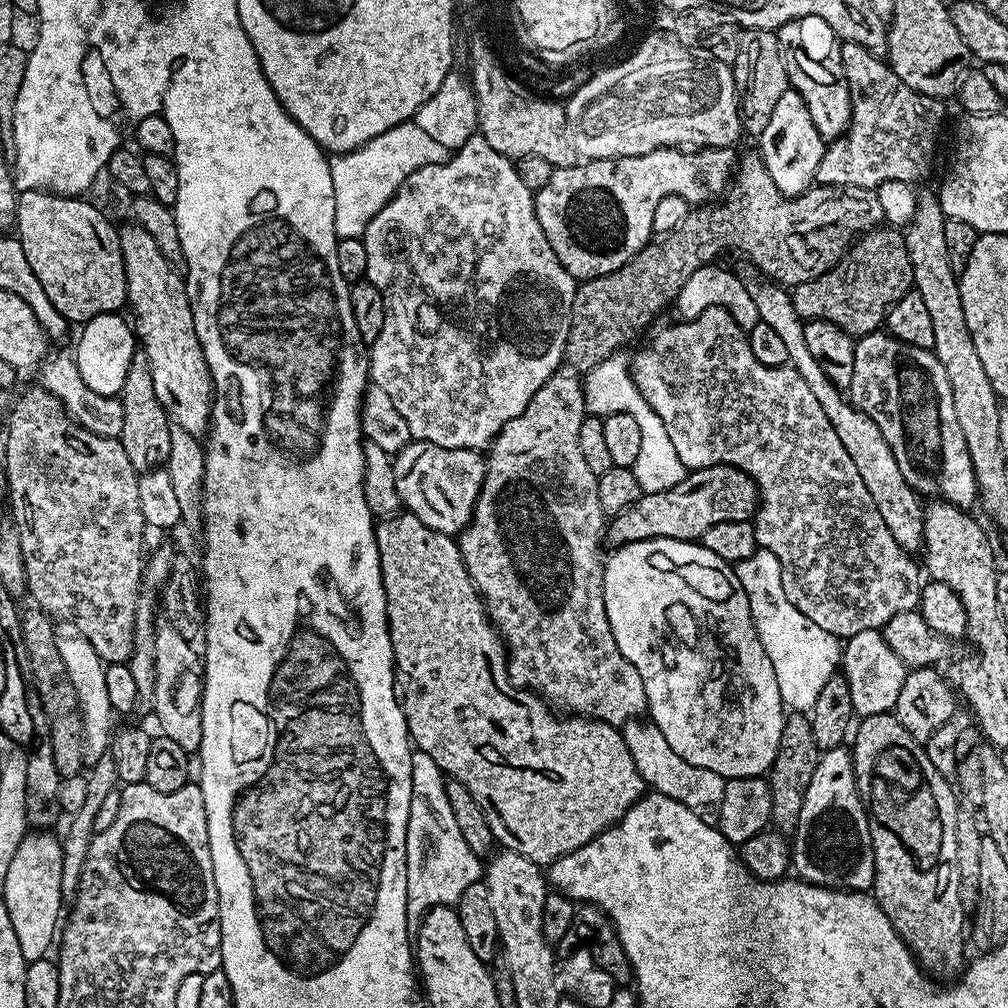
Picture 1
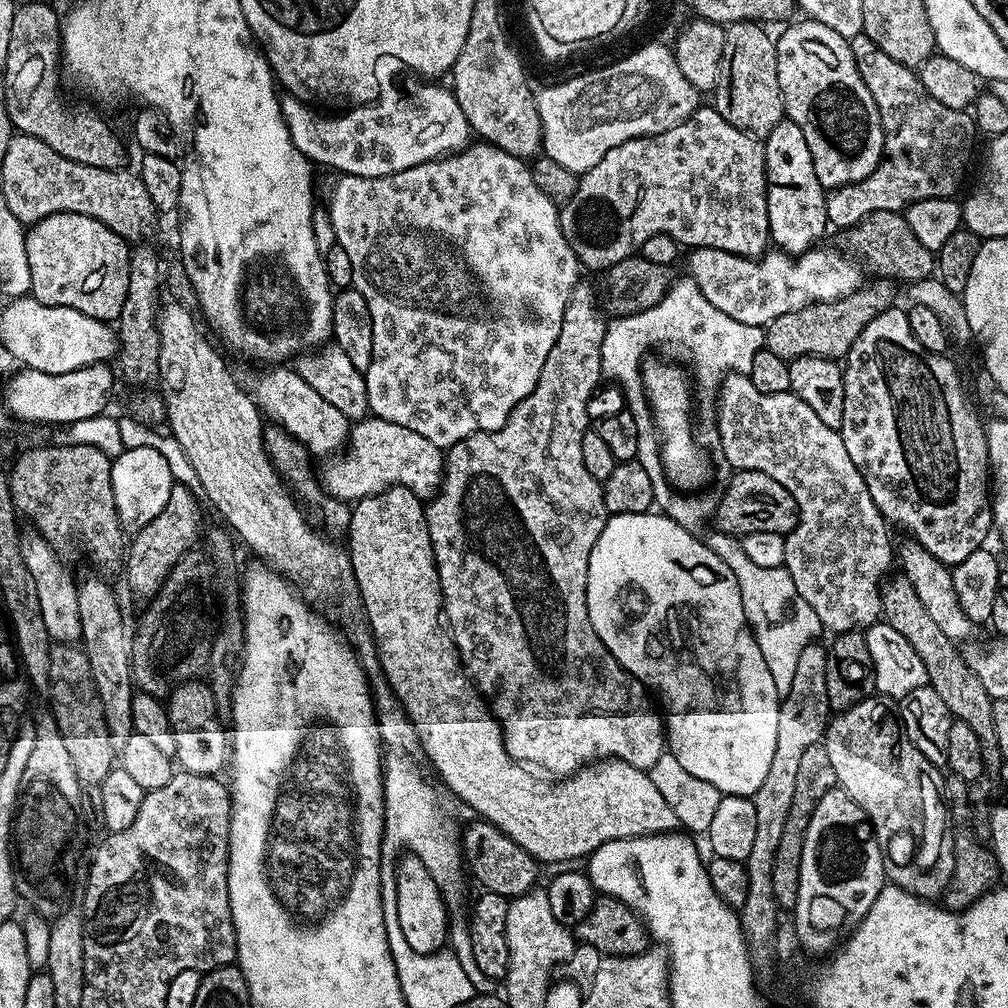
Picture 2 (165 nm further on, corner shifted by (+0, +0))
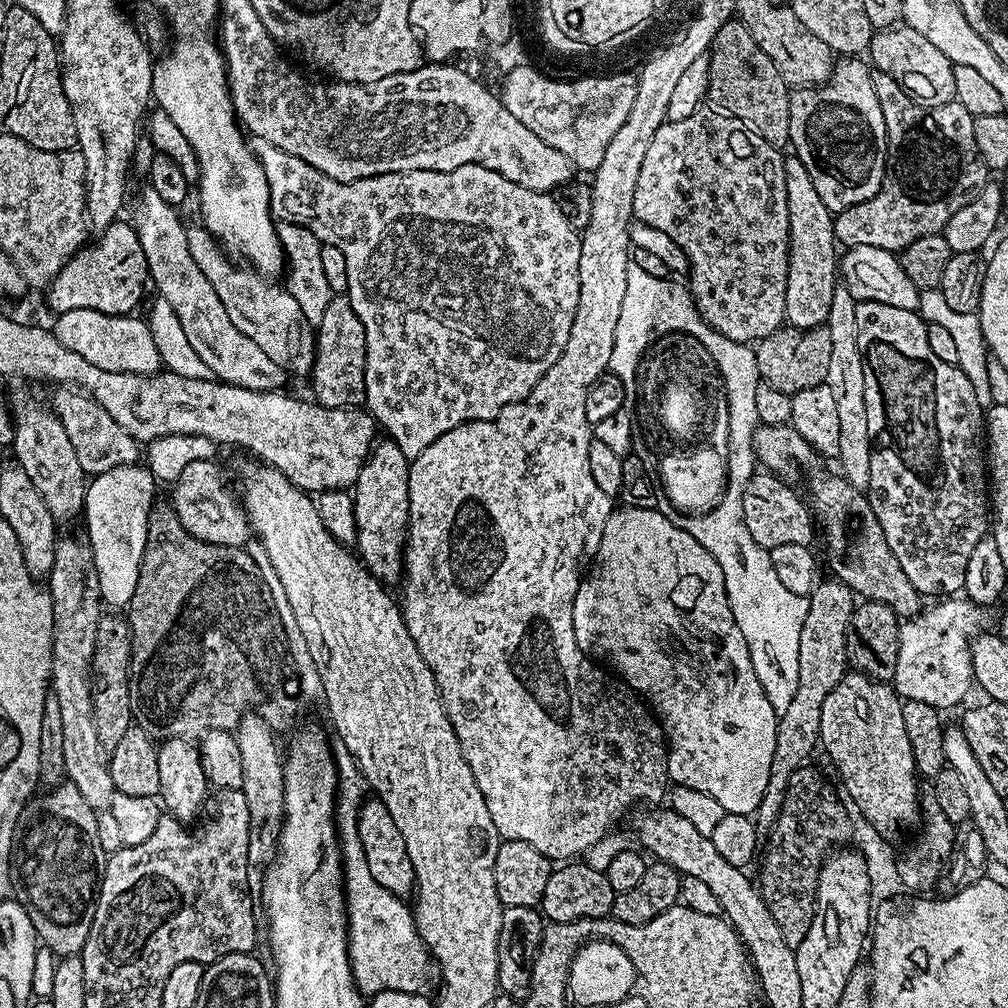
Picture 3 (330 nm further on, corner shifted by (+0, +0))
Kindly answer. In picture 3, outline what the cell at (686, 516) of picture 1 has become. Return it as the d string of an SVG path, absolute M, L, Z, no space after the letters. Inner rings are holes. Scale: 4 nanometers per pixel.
M767 470L757 471L746 482L746 490L742 494L742 514L746 522L746 530L750 530L750 538L754 542L761 544L763 548L772 549L774 546L802 546L811 545L812 524L814 528L814 516L810 511L809 505L800 501L800 496L788 484L783 484L779 475L773 474Z

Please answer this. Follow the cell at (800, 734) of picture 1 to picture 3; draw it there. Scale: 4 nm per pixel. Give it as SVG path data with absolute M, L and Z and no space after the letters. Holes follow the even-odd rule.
M805 766L794 770L794 774L790 774L790 786L786 790L786 798L782 802L782 810L778 814L776 819L776 825L772 827L770 835L767 837L768 849L763 849L762 859L759 861L760 864L760 880L758 876L758 887L760 889L761 896L764 897L766 906L770 910L770 914L774 914L774 922L778 922L778 930L782 930L782 938L786 938L786 946L796 949L802 942L802 938L806 938L806 933L810 931L810 922L814 922L814 914L816 913L816 887L818 886L818 874L820 873L820 867L824 864L825 858L828 857L829 852L833 851L837 846L844 846L849 843L848 839L852 836L852 820L848 817L848 812L844 809L845 801L842 799L841 793L828 785L827 780L818 769L812 768L813 766Z

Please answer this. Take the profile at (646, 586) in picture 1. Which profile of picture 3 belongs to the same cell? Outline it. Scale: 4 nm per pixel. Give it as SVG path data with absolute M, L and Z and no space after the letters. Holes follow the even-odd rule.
M617 507L606 522L606 530L602 534L594 567L587 573L586 578L580 581L580 589L574 598L572 621L574 638L584 655L595 658L614 670L619 679L646 701L649 709L660 721L668 749L669 781L676 786L690 786L690 790L702 790L702 794L710 794L710 798L715 798L721 804L724 813L752 816L762 802L762 794L766 794L766 782L770 782L770 762L774 758L778 714L774 706L770 706L770 698L766 698L766 690L762 690L758 674L754 674L754 662L750 662L750 650L746 646L746 638L742 630L738 630L738 622L734 622L734 614L730 610L724 585L722 566L718 566L716 559L705 548L698 546L698 542L694 542L694 538L686 534L686 530L674 526L670 518L666 518L655 508Z

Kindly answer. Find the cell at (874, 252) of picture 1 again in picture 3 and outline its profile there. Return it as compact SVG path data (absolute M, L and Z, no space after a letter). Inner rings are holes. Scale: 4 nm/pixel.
M791 326L779 328L774 334L767 336L765 340L759 341L755 345L754 351L761 381L774 386L774 390L782 390L790 397L795 392L810 390L810 386L825 383L830 374L830 330L826 326L805 329Z

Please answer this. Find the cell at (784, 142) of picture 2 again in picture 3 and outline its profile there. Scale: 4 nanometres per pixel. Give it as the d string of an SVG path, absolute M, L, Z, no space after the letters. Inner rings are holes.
M789 155L785 159L784 169L786 206L790 218L784 318L794 328L818 328L828 323L830 302L834 302L838 287L838 245L832 225L834 213L824 205L822 198L818 198L814 181L797 156Z

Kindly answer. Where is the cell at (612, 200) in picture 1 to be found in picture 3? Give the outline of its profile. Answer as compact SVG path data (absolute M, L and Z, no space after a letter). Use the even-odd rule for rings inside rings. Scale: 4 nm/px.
M701 110L690 114L690 118L667 119L664 125L654 134L650 142L650 150L646 150L646 158L642 162L642 170L638 173L636 187L636 206L634 216L637 221L646 226L654 226L654 230L662 230L662 234L670 234L688 259L690 275L686 280L692 293L692 301L696 303L698 314L718 334L730 338L739 344L751 345L753 342L765 340L779 328L785 327L786 321L786 274L788 273L788 235L790 234L790 218L786 206L786 170L785 157L781 149L770 146L766 138L762 138L747 124L738 118L729 116L719 110Z

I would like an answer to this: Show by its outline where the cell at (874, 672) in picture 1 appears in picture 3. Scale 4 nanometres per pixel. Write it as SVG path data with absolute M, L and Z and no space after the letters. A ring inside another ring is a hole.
M944 598L932 609L921 611L919 616L905 619L898 634L898 666L894 666L894 678L891 683L904 700L926 702L938 710L963 705L968 691L974 688L972 674L972 641L981 635L985 609L967 598Z

